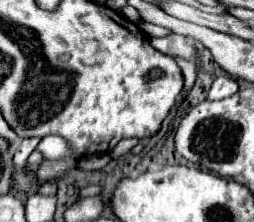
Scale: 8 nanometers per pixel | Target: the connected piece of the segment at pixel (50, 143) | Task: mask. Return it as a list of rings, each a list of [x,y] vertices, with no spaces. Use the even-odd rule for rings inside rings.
[[[45,136],[41,138],[37,150],[47,158],[47,160],[59,160],[59,158],[67,158],[69,156],[69,146],[61,136]]]

